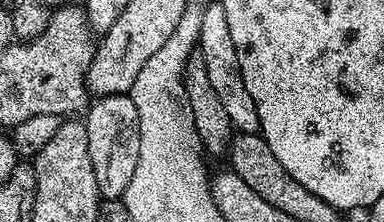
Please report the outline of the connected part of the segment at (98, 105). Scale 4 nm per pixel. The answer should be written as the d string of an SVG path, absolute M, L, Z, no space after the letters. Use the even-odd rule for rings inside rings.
M129 93L98 96L88 106L83 120L87 127L87 147L91 151L91 167L102 198L124 198L127 183L139 161L139 111Z

